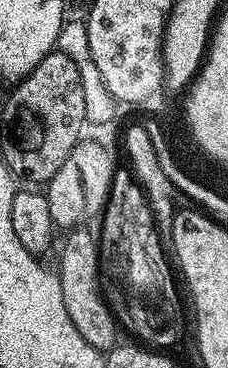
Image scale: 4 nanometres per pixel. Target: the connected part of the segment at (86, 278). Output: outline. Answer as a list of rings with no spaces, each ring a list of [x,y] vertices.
[[[78,224],[68,231],[61,246],[61,263],[55,266],[55,273],[63,288],[63,304],[67,304],[67,316],[85,340],[96,350],[108,352],[118,341],[118,323],[113,317],[109,303],[103,297],[99,281],[99,242],[84,224]]]

